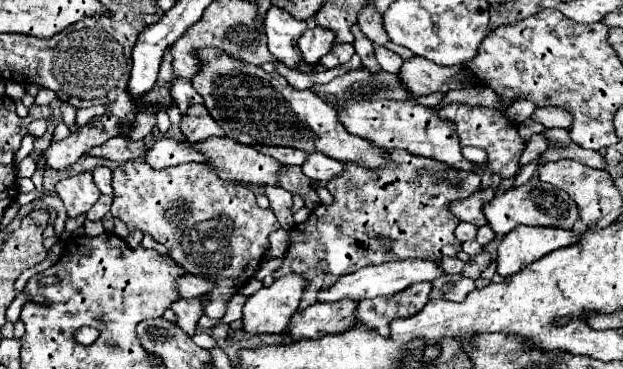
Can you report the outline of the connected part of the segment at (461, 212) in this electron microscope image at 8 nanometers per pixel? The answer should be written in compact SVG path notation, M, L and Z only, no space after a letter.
M494 174L492 180L492 185L488 189L480 189L478 193L472 193L466 199L456 199L456 201L450 203L450 211L452 211L452 215L458 221L466 221L466 223L472 223L476 227L486 225L486 217L482 213L482 205L486 201L490 201L490 197L496 193L496 189L500 187L502 178L500 175Z

